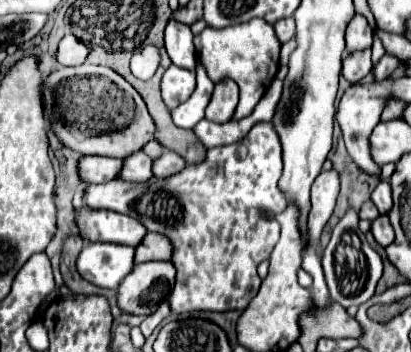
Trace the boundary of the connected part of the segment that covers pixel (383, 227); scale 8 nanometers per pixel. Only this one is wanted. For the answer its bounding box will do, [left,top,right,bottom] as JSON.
[371,215,395,247]

